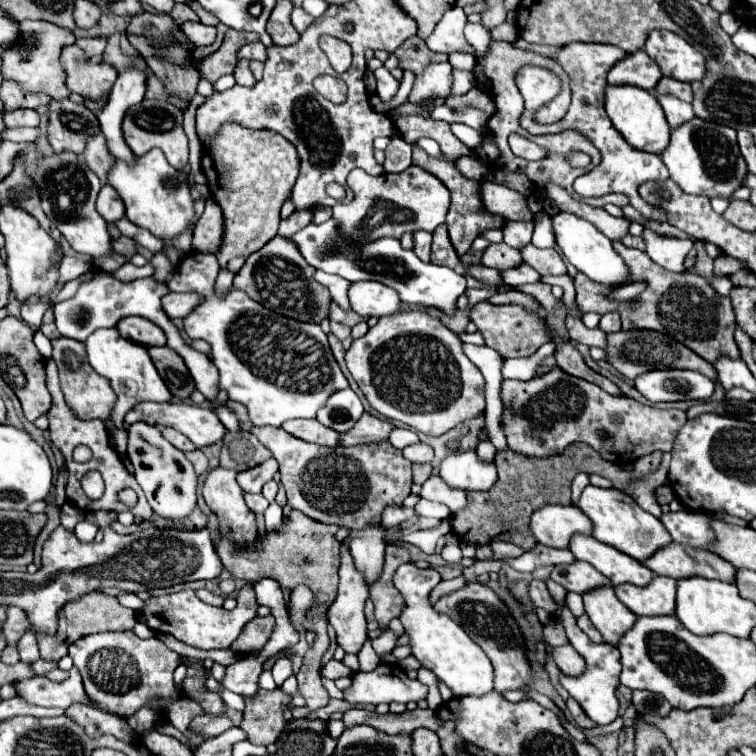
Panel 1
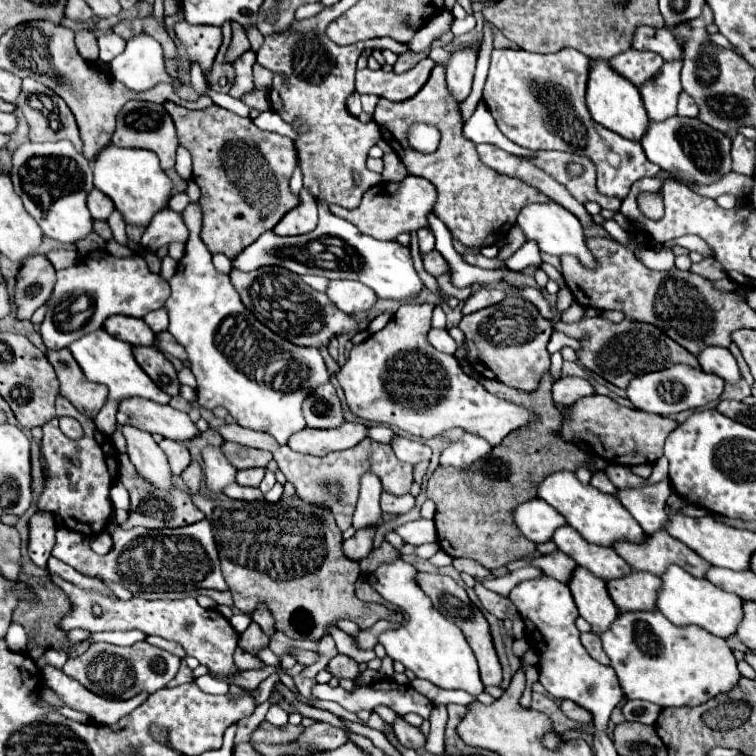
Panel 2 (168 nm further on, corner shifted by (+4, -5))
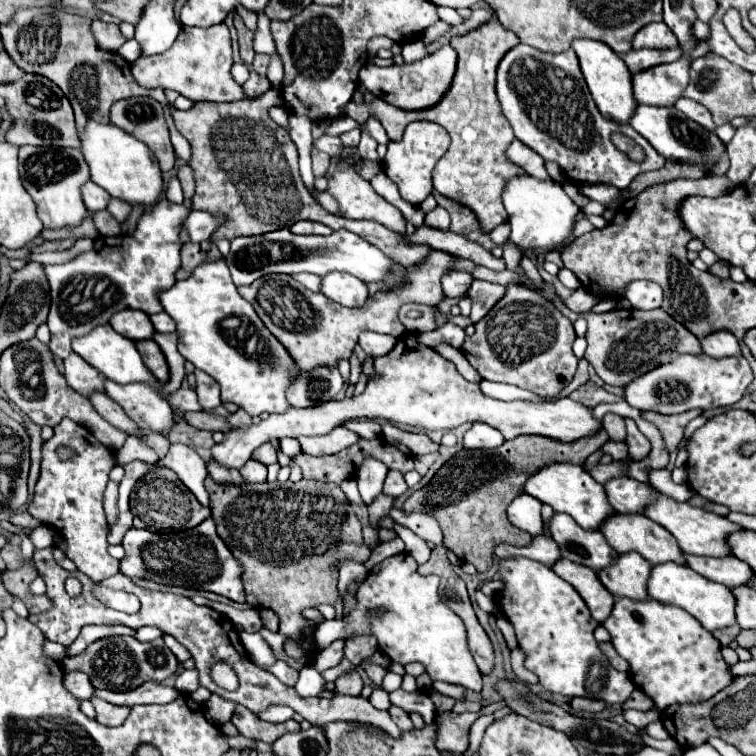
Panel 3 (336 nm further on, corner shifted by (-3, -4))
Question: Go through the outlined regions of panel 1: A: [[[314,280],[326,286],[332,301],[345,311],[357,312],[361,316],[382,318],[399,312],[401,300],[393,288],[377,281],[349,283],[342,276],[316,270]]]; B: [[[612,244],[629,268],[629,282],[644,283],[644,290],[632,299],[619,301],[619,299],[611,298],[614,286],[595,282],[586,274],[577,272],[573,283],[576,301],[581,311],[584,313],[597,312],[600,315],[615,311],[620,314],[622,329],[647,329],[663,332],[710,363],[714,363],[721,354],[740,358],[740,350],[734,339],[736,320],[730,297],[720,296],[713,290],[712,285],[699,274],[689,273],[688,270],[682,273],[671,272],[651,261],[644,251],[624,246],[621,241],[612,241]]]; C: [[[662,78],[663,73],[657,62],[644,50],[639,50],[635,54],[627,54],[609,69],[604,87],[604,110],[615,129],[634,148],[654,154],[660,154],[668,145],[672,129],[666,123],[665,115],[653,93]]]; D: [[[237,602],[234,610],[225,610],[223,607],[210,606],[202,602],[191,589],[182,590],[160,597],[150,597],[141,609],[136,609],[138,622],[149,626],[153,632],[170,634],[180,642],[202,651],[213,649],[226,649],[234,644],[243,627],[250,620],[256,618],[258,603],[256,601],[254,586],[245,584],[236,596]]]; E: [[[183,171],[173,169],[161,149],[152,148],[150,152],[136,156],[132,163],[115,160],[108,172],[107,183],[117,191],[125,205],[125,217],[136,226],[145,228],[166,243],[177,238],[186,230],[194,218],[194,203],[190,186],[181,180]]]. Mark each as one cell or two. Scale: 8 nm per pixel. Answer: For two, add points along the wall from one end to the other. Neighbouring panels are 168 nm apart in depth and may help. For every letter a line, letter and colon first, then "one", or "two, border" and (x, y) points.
A: two, border (350, 283), (346, 293), (351, 309)
B: one
C: two, border (606, 83), (629, 83), (652, 92)
D: one
E: one

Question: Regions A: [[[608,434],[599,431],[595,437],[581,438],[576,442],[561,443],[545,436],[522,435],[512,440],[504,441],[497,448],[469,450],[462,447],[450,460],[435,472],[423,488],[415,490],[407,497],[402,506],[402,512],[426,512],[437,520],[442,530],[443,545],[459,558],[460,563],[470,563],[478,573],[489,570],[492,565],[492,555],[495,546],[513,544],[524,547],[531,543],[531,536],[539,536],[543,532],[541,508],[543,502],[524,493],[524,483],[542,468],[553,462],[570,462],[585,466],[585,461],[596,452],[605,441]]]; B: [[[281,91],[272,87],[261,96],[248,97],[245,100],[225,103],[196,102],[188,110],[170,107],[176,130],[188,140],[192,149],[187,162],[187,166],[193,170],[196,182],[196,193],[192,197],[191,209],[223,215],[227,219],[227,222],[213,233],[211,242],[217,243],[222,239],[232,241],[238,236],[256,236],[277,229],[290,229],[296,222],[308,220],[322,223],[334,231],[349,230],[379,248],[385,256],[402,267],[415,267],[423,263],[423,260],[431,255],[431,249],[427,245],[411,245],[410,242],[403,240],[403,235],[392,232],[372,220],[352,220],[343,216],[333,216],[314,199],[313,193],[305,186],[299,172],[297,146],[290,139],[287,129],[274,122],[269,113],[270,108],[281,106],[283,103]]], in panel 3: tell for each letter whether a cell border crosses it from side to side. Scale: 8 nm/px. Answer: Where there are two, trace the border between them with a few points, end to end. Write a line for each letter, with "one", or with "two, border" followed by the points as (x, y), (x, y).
A: two, border (523, 493), (520, 493), (507, 506), (506, 516), (513, 525), (531, 535)
B: one

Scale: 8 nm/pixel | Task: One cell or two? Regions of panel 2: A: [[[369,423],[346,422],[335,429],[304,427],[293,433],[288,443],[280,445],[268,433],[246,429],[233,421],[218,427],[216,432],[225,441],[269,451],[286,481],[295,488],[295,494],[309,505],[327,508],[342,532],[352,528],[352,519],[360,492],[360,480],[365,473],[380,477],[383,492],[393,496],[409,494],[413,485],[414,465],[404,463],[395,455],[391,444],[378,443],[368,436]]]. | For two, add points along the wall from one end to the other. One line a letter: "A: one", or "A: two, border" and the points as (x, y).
A: two, border (367, 437), (348, 449), (334, 450), (320, 457), (298, 452), (285, 444)

